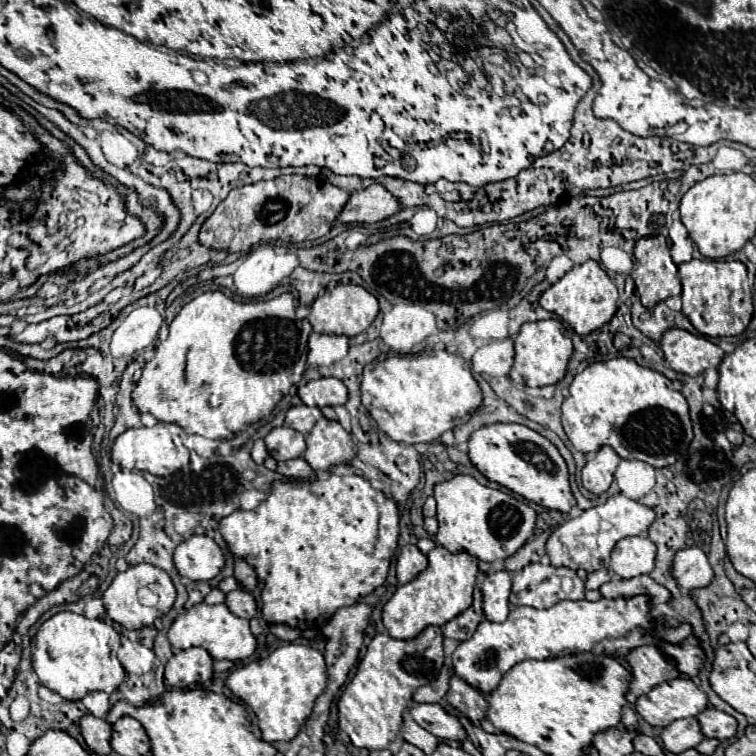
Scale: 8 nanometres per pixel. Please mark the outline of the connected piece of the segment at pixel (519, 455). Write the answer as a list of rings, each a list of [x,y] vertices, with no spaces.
[[[489,424],[475,430],[467,440],[467,454],[471,464],[491,482],[513,490],[529,502],[535,502],[545,508],[559,510],[569,514],[575,506],[575,498],[569,488],[567,464],[561,458],[559,450],[539,432],[523,424]]]

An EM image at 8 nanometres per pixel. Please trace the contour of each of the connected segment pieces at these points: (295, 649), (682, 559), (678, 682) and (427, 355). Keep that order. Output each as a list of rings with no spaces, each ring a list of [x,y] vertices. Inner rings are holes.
[[[283,644],[267,658],[237,666],[227,678],[227,688],[245,702],[259,720],[261,740],[289,742],[297,736],[301,724],[311,714],[315,698],[327,686],[327,668],[323,654],[307,644]]]
[[[697,546],[683,548],[673,558],[671,576],[677,580],[679,588],[691,592],[693,588],[705,588],[713,580],[713,568],[705,556],[705,552]]]
[[[675,678],[655,686],[649,694],[643,694],[635,702],[635,710],[651,726],[667,726],[679,718],[697,716],[707,708],[705,692],[701,692],[693,680]]]
[[[427,350],[415,356],[391,354],[385,360],[375,360],[365,366],[361,380],[363,406],[375,418],[377,426],[395,442],[417,444],[417,442],[437,442],[441,431],[449,429],[449,421],[454,418],[467,418],[481,404],[481,390],[471,374],[471,364],[447,350]]]

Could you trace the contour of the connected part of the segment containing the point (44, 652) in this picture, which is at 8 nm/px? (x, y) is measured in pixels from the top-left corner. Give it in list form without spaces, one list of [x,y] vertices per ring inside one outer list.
[[[59,612],[59,614],[51,616],[49,620],[45,620],[41,624],[41,628],[37,630],[33,670],[45,688],[57,692],[65,700],[81,700],[87,696],[87,692],[95,692],[95,690],[111,694],[125,678],[125,670],[117,660],[119,646],[121,646],[121,636],[117,634],[117,630],[113,626],[105,624],[103,620],[89,620],[75,612]]]

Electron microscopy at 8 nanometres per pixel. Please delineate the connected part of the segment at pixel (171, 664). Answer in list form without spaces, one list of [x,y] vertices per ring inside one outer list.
[[[203,648],[181,650],[165,666],[167,688],[187,688],[191,684],[207,685],[212,679],[213,658],[209,658],[209,652],[205,652]]]

